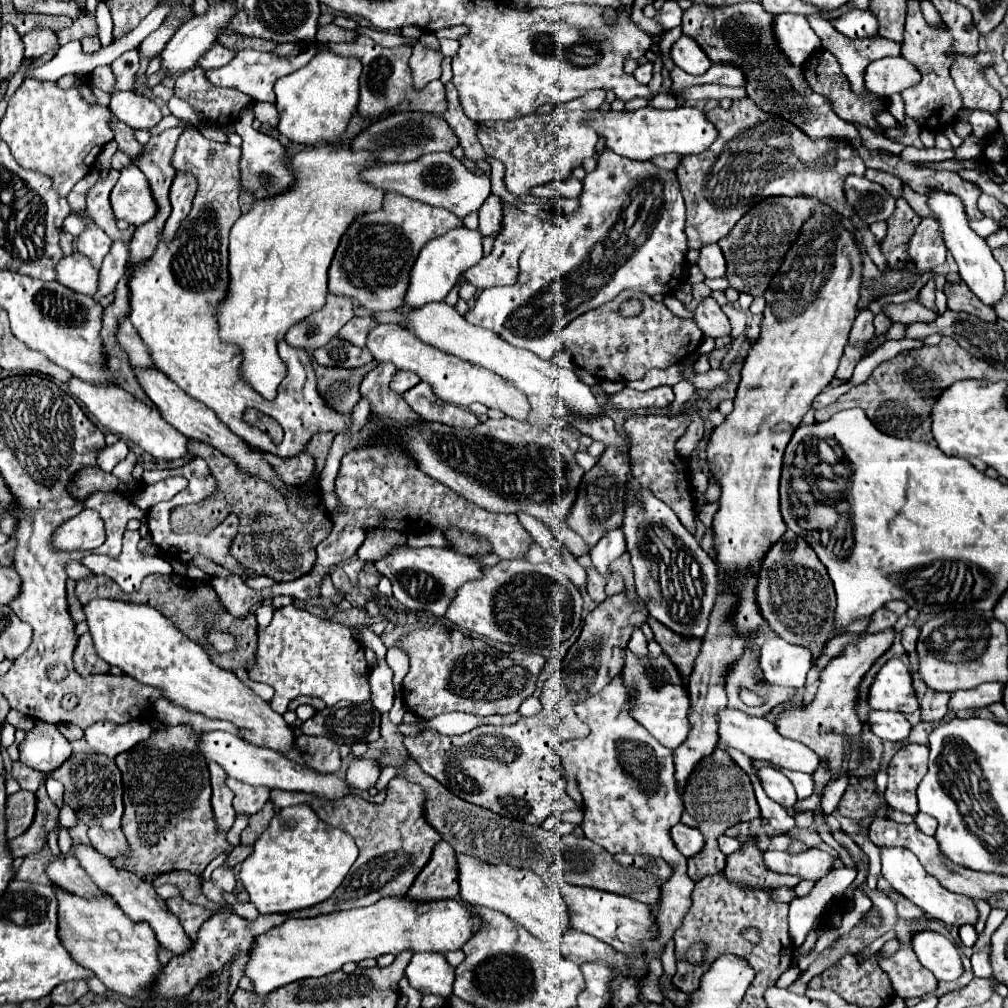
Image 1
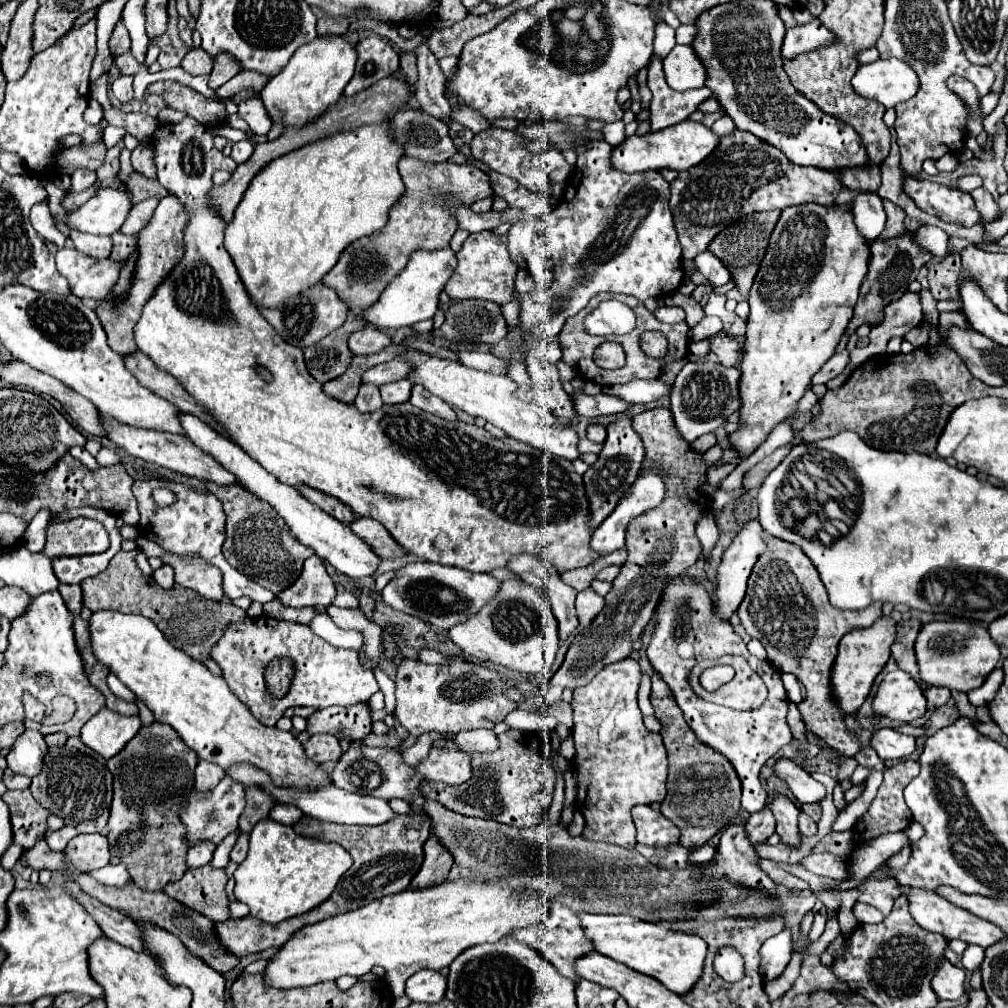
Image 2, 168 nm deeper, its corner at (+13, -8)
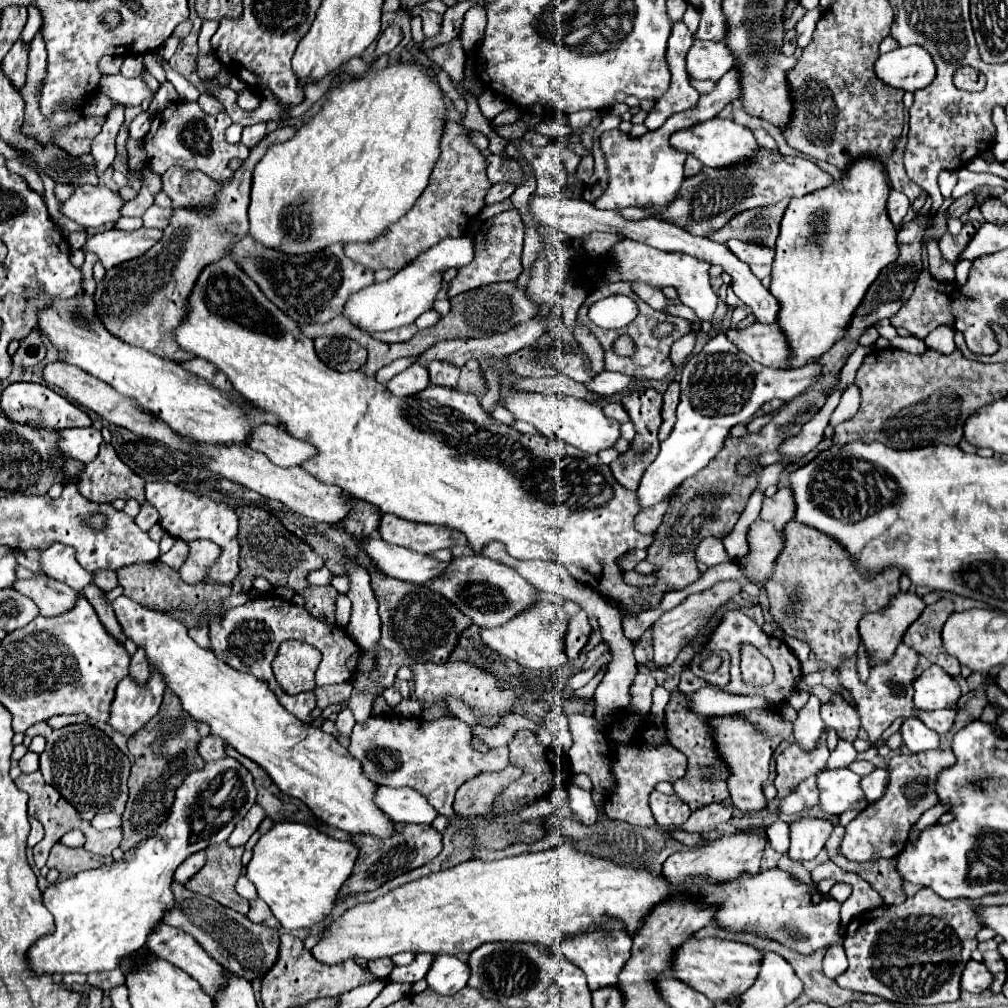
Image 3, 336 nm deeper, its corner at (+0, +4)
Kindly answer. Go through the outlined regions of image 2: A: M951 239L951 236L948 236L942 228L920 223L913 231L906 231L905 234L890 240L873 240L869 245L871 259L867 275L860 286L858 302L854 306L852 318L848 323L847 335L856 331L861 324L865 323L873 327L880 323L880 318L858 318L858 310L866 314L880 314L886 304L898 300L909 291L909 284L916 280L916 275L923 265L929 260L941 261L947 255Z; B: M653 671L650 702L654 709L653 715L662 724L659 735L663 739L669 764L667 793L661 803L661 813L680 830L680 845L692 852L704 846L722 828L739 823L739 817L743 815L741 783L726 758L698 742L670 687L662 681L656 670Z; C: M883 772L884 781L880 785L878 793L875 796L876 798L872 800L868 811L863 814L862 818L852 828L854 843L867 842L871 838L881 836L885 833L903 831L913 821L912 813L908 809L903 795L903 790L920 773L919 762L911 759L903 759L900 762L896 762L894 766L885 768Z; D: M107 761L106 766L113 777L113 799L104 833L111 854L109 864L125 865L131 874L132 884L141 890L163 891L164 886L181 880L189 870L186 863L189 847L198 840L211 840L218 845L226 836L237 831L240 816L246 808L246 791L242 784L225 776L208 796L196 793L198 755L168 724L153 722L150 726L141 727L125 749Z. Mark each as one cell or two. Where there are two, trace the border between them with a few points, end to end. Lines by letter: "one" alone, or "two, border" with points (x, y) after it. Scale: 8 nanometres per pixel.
A: two, border (913, 231), (912, 241), (924, 250), (931, 259)
B: one
C: one
D: two, border (194, 791), (180, 812), (189, 846)

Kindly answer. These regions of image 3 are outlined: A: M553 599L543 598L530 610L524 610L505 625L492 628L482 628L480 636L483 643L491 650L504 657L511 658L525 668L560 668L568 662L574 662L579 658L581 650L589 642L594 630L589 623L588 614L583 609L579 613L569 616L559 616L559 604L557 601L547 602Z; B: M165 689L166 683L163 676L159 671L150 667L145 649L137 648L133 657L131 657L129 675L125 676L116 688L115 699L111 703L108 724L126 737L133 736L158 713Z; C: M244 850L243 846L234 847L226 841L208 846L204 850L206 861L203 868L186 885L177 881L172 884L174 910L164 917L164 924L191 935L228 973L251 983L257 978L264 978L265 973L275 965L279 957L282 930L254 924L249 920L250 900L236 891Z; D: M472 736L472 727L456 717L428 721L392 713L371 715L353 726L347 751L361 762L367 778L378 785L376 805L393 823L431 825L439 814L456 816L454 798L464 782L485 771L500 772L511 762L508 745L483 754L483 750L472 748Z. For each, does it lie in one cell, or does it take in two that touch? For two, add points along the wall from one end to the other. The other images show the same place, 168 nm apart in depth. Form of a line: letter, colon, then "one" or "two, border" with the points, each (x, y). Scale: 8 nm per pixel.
A: two, border (570, 619), (565, 637), (565, 652), (569, 661)
B: two, border (150, 667), (149, 674), (144, 683), (139, 683), (129, 675)
C: two, border (186, 885), (188, 889), (208, 895), (218, 903), (247, 916)
D: two, border (378, 786), (411, 787), (418, 791), (439, 813)

